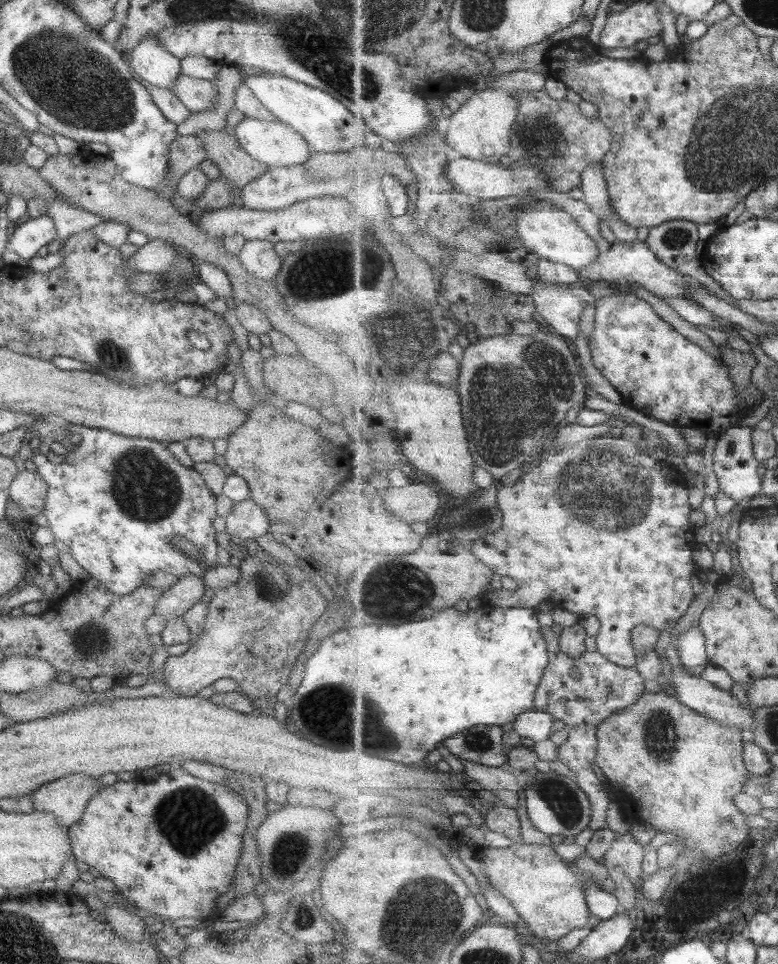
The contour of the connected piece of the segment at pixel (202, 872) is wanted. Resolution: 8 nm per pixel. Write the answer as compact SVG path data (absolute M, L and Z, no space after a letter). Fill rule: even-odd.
M172 767L169 772L159 775L155 782L122 782L122 780L118 780L112 786L105 786L98 794L94 795L90 799L90 803L86 805L85 813L78 819L78 822L74 822L72 826L67 828L73 854L77 860L96 868L104 878L110 878L119 894L127 898L143 914L155 916L158 925L179 918L202 918L202 916L216 915L217 898L224 892L228 892L230 887L234 885L234 870L236 870L236 864L240 858L240 850L244 847L243 834L246 832L249 817L247 799L239 793L236 794L238 791L232 791L226 785L207 782L196 776L191 776L192 774L188 774L182 768Z

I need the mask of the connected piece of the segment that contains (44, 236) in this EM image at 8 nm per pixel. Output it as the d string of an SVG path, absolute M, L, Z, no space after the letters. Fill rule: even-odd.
M43 215L30 218L19 224L14 236L9 241L8 250L18 254L24 260L30 260L57 237L55 224L50 216Z

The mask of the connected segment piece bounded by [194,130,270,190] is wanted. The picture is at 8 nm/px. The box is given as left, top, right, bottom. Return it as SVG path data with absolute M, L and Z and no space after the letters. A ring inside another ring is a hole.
M200 130L194 135L202 139L202 149L206 149L208 159L216 164L221 175L240 190L270 169L266 164L251 158L232 131Z

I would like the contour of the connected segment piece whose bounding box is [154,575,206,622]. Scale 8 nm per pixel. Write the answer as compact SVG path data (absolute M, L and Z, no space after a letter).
M190 575L179 578L168 590L165 590L157 600L154 614L166 622L181 617L190 607L204 600L206 585L202 576Z

